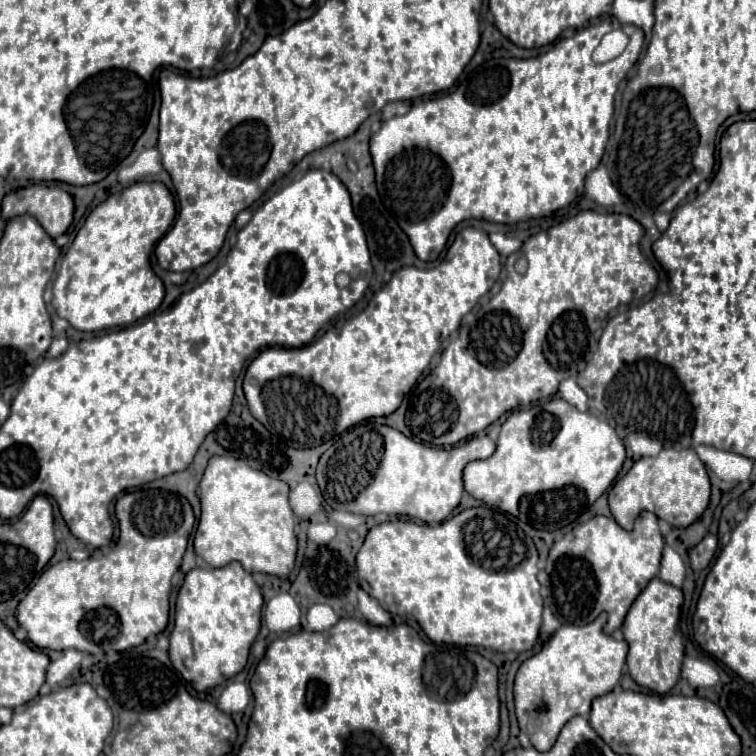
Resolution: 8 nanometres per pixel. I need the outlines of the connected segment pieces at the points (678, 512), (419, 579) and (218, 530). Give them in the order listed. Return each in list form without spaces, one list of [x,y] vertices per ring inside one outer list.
[[[661,449],[661,453],[655,455],[655,457],[641,457],[639,461],[635,461],[635,465],[629,469],[629,473],[623,475],[611,487],[609,509],[611,509],[613,519],[623,529],[633,529],[633,521],[641,511],[655,513],[659,519],[665,519],[671,527],[689,527],[707,509],[709,495],[711,495],[711,485],[709,485],[707,469],[705,469],[703,461],[697,457],[697,453],[693,449]]]
[[[471,507],[471,509],[463,509],[461,513],[457,513],[455,517],[439,523],[439,525],[417,525],[411,521],[387,521],[381,523],[377,527],[373,527],[359,553],[357,553],[357,573],[363,581],[367,581],[371,585],[369,595],[373,599],[379,601],[381,607],[385,607],[385,611],[389,609],[391,613],[407,613],[411,617],[415,617],[415,621],[421,625],[421,629],[425,631],[425,635],[433,641],[433,643],[449,643],[449,645],[477,645],[477,647],[487,647],[493,651],[529,651],[537,637],[539,637],[539,627],[541,627],[541,613],[543,613],[543,597],[541,597],[541,585],[537,581],[537,549],[531,541],[531,537],[527,537],[523,533],[523,529],[519,529],[515,517],[499,511],[499,509],[491,509],[491,507]]]
[[[213,455],[199,483],[201,517],[195,533],[195,553],[211,567],[239,561],[249,573],[287,577],[295,565],[295,519],[287,501],[289,487],[251,469],[235,457]]]

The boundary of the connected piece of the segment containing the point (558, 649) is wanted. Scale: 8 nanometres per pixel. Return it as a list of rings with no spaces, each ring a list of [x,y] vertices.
[[[601,613],[587,625],[561,625],[541,651],[525,659],[515,675],[515,713],[523,733],[539,751],[553,747],[559,731],[573,715],[587,715],[591,701],[599,693],[613,689],[625,665],[627,643],[615,641],[603,631],[607,613]]]

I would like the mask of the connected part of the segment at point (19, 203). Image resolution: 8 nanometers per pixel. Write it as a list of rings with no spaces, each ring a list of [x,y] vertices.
[[[31,185],[3,197],[3,217],[33,215],[49,237],[63,235],[73,221],[73,199],[67,191],[47,185]]]

